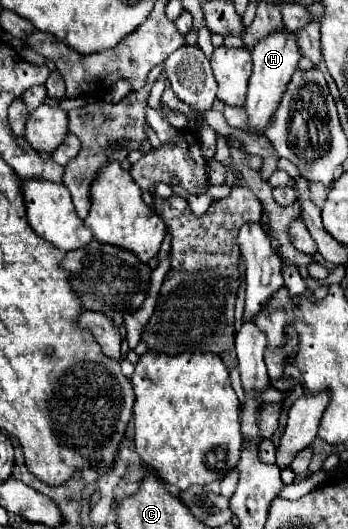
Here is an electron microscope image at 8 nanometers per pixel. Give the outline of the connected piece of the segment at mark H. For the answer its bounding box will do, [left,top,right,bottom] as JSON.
[245,26,301,132]

